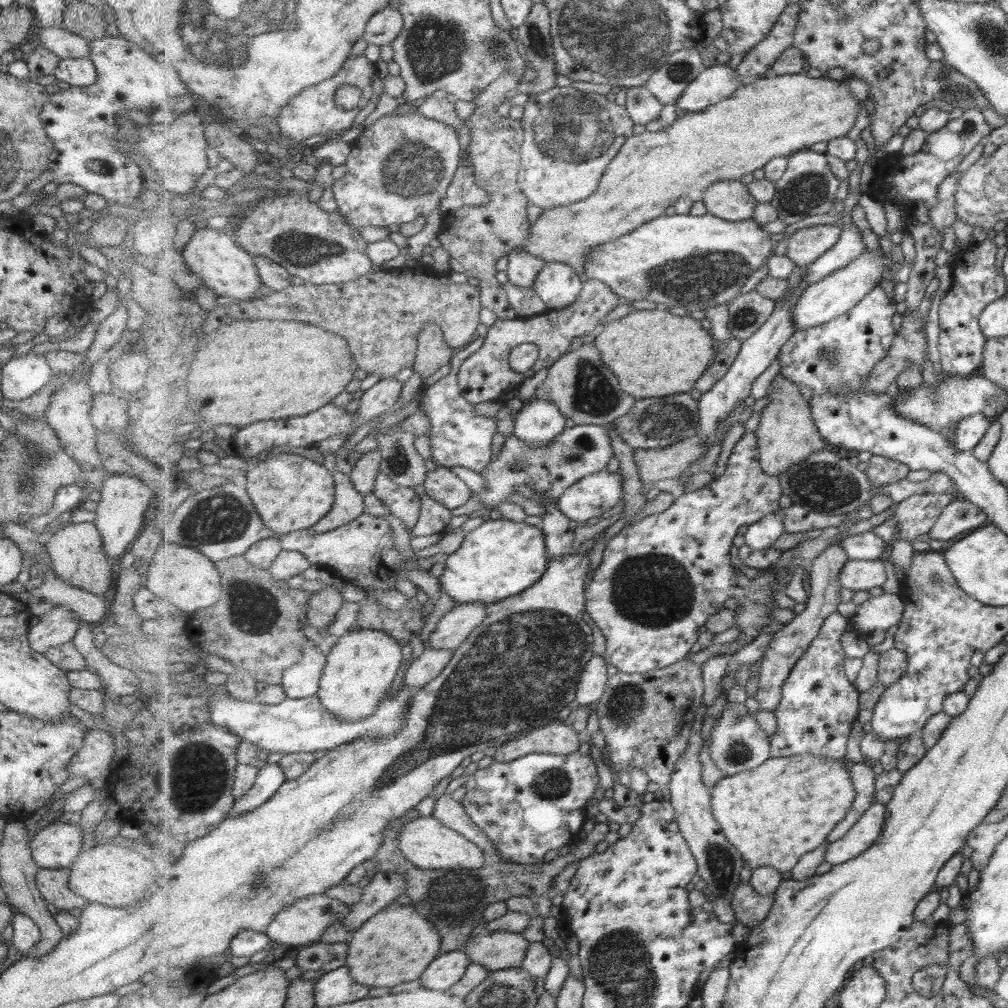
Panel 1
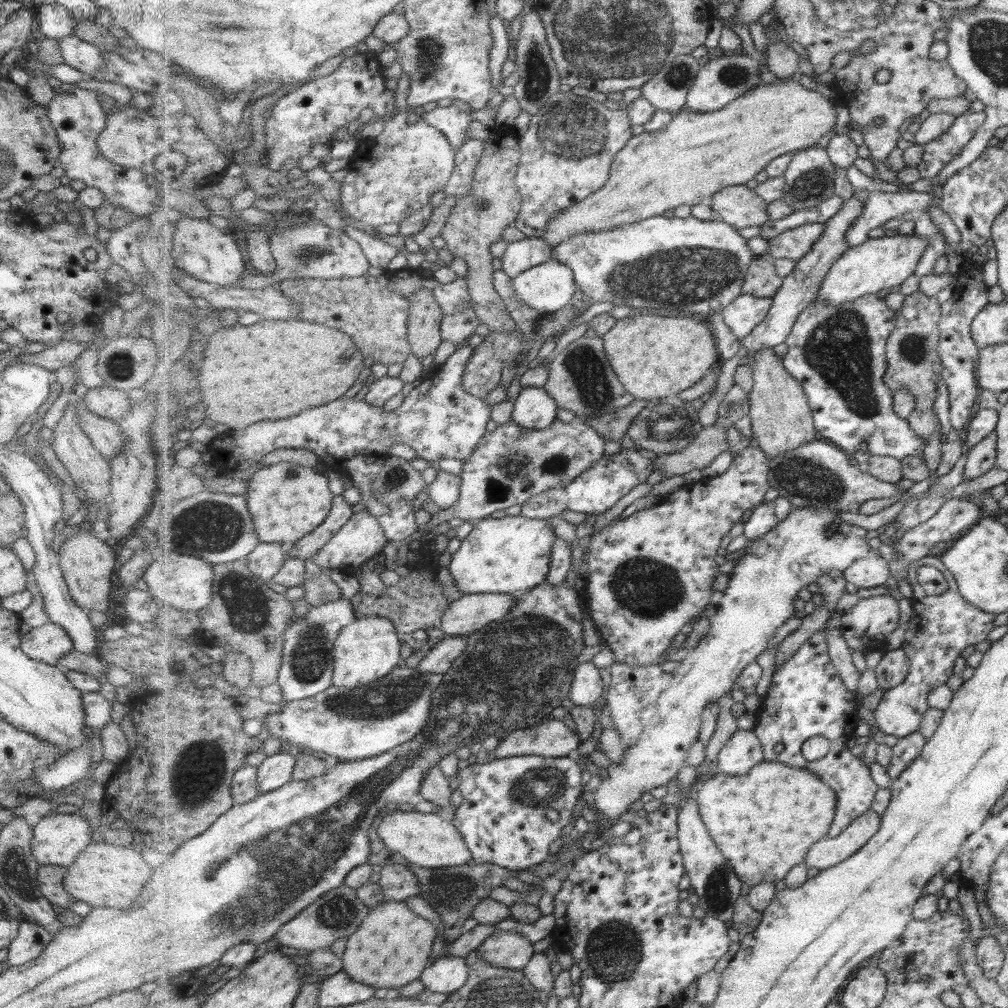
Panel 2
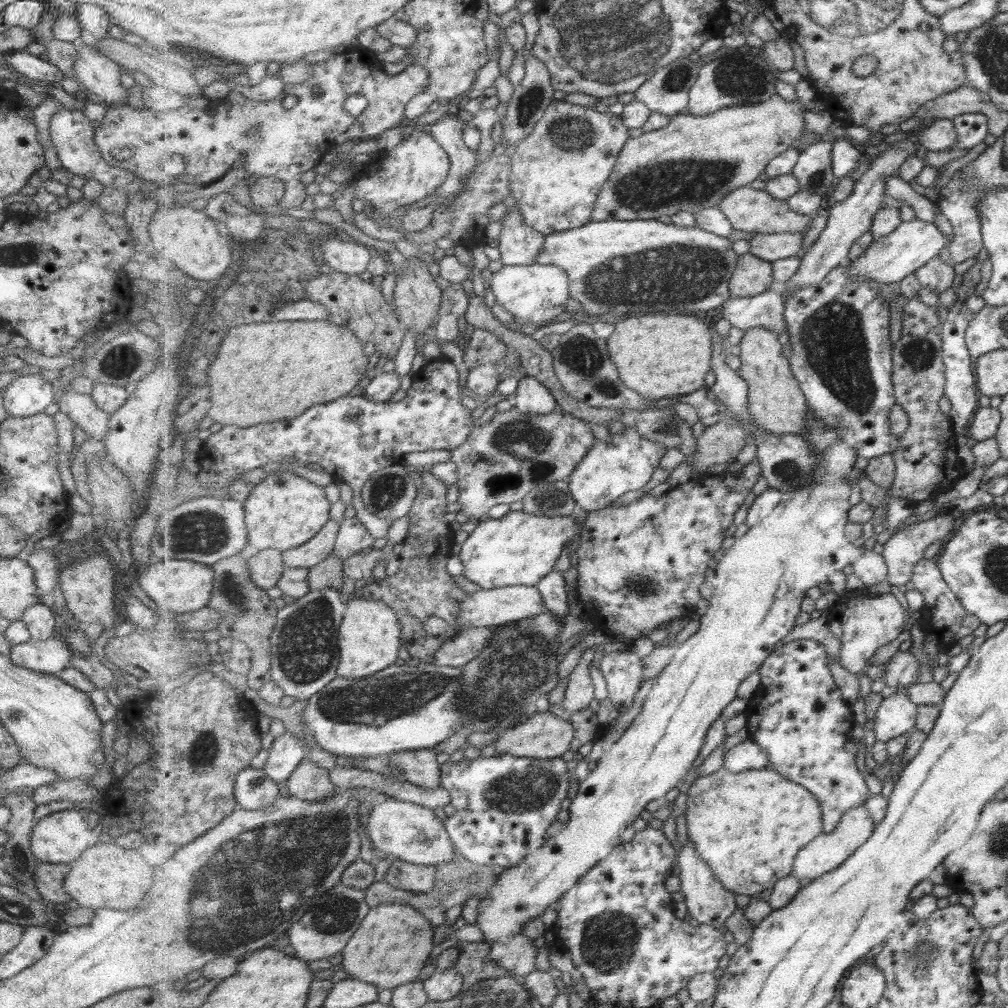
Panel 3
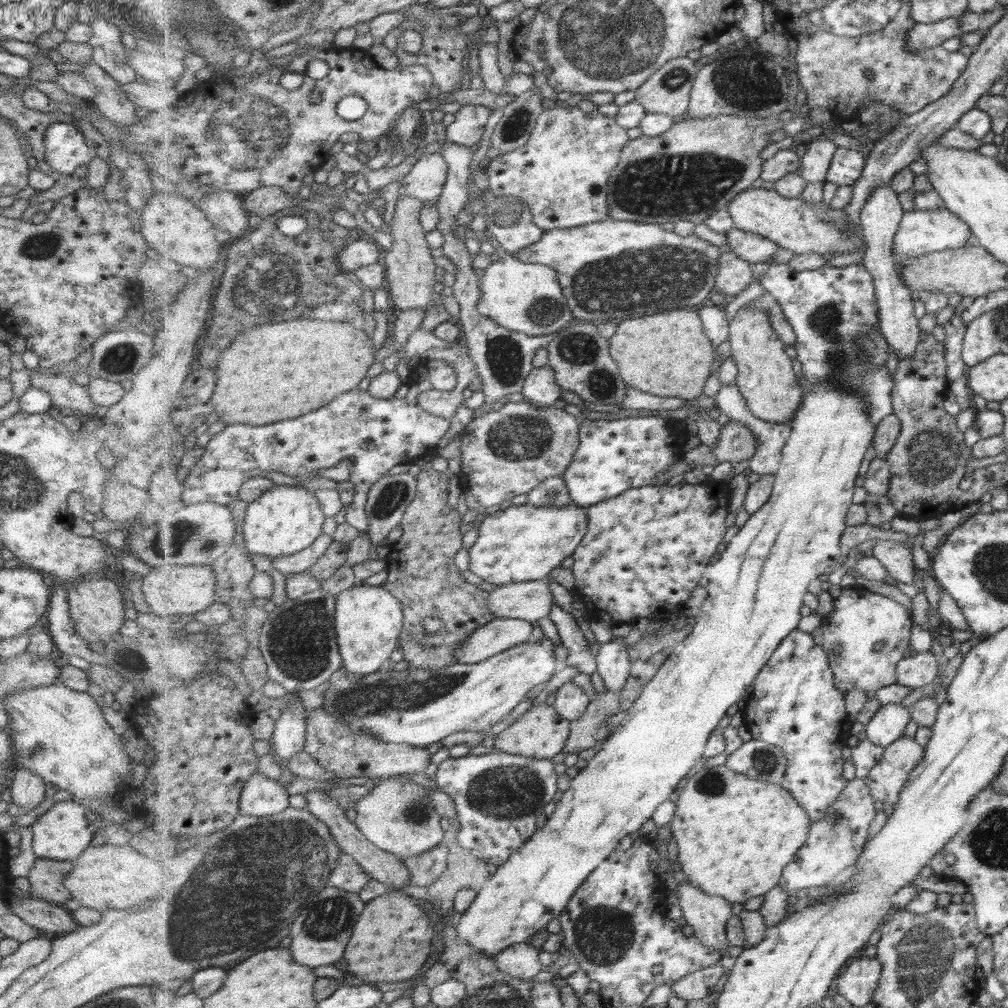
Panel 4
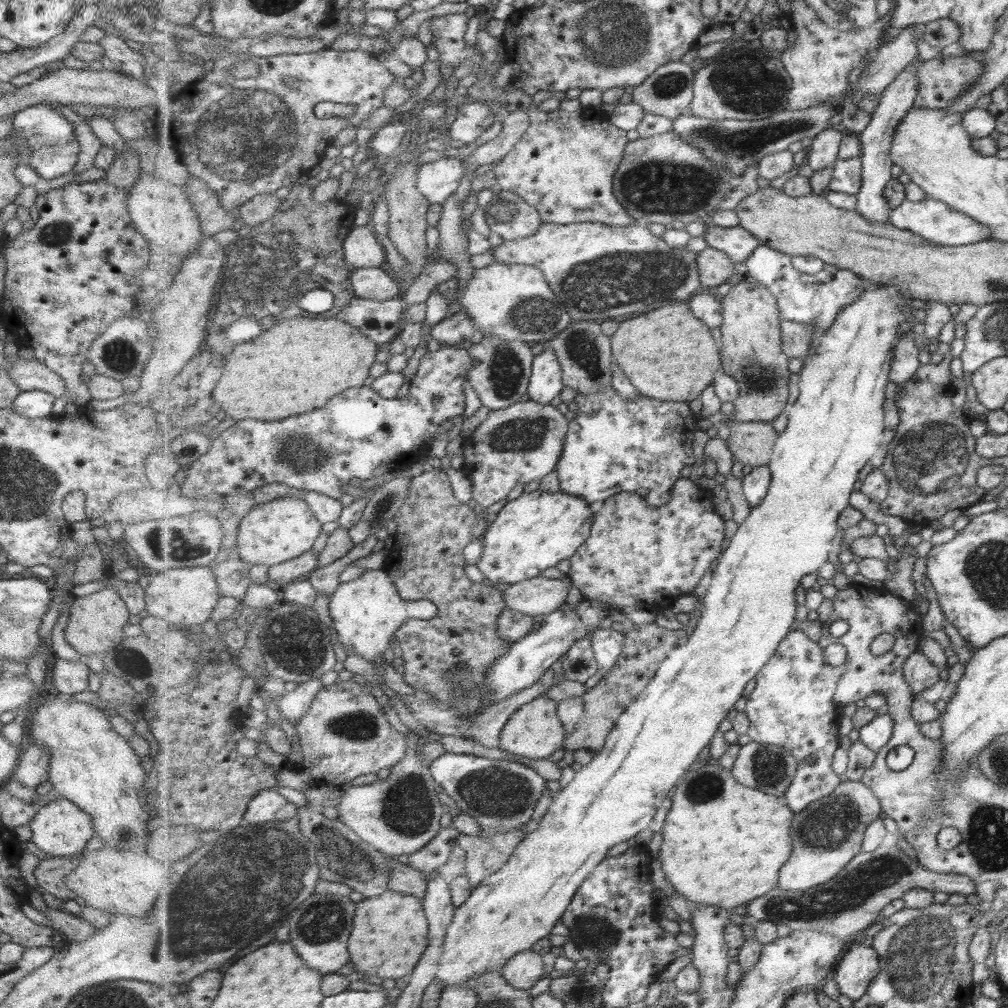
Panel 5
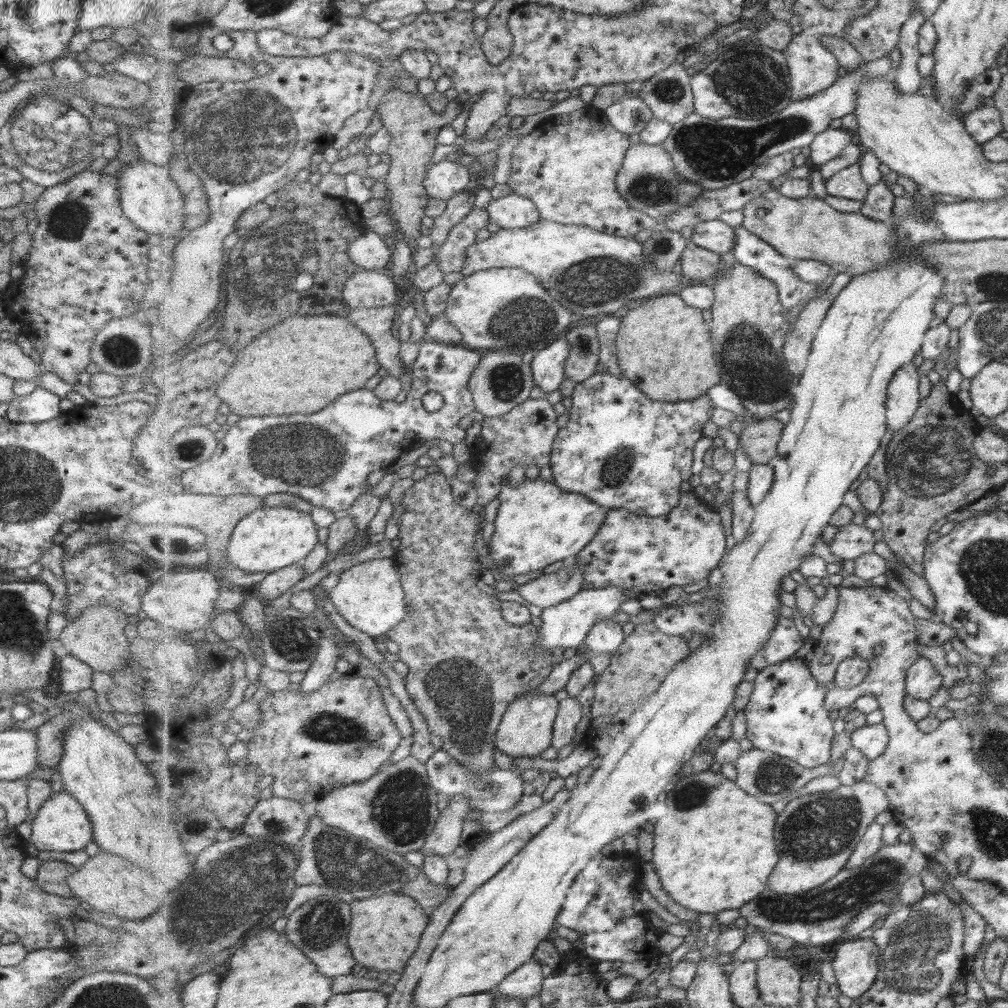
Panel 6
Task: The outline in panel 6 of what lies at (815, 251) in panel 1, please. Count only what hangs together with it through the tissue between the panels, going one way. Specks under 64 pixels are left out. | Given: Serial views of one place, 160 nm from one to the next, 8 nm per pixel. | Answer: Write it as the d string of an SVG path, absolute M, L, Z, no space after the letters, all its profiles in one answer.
M720 218L700 222L695 226L689 240L707 250L725 254L725 252L732 252L735 246L736 228L723 222Z

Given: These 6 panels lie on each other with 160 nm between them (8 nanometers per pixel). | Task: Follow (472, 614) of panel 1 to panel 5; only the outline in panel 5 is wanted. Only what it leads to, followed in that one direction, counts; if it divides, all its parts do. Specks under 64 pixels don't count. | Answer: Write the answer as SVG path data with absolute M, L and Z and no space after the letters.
M538 576L509 585L504 591L504 596L509 609L528 615L544 616L567 603L569 591L570 582L567 579Z

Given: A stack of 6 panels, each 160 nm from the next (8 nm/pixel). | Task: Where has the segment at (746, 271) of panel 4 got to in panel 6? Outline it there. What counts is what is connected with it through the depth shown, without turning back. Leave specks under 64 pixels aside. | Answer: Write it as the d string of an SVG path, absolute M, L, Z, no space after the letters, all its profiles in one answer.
M689 240L680 260L682 272L693 280L713 283L718 274L724 270L719 253L707 250Z

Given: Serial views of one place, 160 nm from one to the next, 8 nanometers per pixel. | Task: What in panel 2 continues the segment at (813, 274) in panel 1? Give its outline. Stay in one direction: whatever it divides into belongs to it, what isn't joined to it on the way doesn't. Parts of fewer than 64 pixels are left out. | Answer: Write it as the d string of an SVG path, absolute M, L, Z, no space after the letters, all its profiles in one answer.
M934 191L928 192L870 192L868 201L863 208L863 215L852 222L847 233L850 248L863 244L869 240L869 232L873 228L882 228L893 218L903 217L903 214L923 211L934 202Z

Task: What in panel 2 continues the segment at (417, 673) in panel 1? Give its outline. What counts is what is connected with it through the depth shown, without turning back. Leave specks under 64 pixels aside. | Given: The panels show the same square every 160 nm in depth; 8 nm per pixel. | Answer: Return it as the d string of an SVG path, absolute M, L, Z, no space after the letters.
M446 636L427 651L416 668L424 673L445 674L453 666L453 661L464 655L465 650L468 650L468 636Z

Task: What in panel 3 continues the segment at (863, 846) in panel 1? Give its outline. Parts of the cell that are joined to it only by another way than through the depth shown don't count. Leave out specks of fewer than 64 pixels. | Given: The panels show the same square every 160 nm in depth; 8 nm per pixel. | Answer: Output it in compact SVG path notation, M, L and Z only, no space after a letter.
M865 805L850 808L841 817L841 822L833 832L820 834L798 852L792 872L792 876L795 879L799 879L799 881L803 880L803 878L807 878L810 881L821 879L829 871L834 871L836 868L841 867L874 834L876 824L870 810Z

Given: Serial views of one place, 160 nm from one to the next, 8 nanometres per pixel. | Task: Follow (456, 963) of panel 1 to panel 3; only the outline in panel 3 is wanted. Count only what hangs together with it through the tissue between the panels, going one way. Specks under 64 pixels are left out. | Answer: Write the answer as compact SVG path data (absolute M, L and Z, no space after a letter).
M454 967L436 969L423 984L430 1000L436 1003L455 998L464 987L464 978Z

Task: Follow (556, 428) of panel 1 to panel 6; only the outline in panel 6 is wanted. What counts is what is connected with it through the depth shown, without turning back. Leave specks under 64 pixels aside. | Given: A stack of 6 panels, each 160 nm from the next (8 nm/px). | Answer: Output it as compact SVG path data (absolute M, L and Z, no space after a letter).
M563 338L549 343L539 350L532 362L534 381L543 393L559 390L566 377L566 362L570 356L570 344Z

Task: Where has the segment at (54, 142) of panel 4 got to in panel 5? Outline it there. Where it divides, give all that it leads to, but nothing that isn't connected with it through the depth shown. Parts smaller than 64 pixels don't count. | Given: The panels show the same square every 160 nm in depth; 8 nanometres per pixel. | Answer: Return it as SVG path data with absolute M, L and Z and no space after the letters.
M39 103L24 108L11 116L11 122L12 131L6 137L13 138L16 150L19 150L20 144L15 138L20 136L24 140L24 146L29 149L29 157L21 163L26 164L38 177L47 181L67 174L74 168L80 151L76 128L53 107Z

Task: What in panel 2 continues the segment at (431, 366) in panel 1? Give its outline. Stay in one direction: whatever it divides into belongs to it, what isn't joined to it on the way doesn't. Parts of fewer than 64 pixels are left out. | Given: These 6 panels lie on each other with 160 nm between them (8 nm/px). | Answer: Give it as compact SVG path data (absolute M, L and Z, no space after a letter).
M421 287L410 298L410 319L408 320L408 341L412 354L420 359L433 355L443 342L442 306L436 296L425 287Z

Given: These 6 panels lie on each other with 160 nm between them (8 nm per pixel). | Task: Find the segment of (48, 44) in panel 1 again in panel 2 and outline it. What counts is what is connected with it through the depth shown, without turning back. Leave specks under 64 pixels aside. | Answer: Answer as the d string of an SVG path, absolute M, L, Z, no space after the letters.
M73 34L58 41L63 63L83 74L93 77L103 67L102 50L83 42Z

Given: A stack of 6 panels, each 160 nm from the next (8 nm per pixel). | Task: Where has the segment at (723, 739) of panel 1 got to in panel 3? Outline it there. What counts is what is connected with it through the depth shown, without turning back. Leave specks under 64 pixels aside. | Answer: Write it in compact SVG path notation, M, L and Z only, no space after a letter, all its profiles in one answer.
M749 737L726 752L724 766L736 773L763 770L771 767L770 754Z

